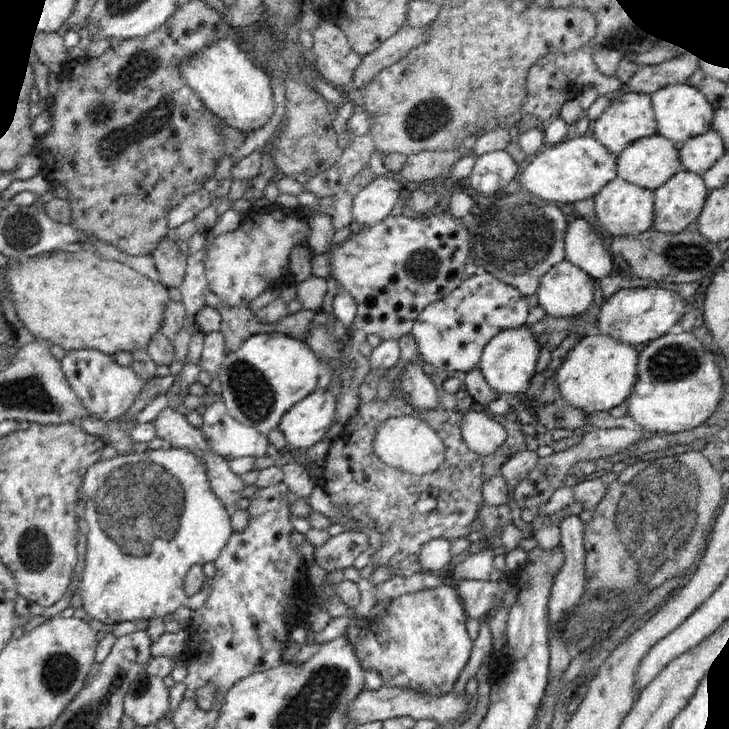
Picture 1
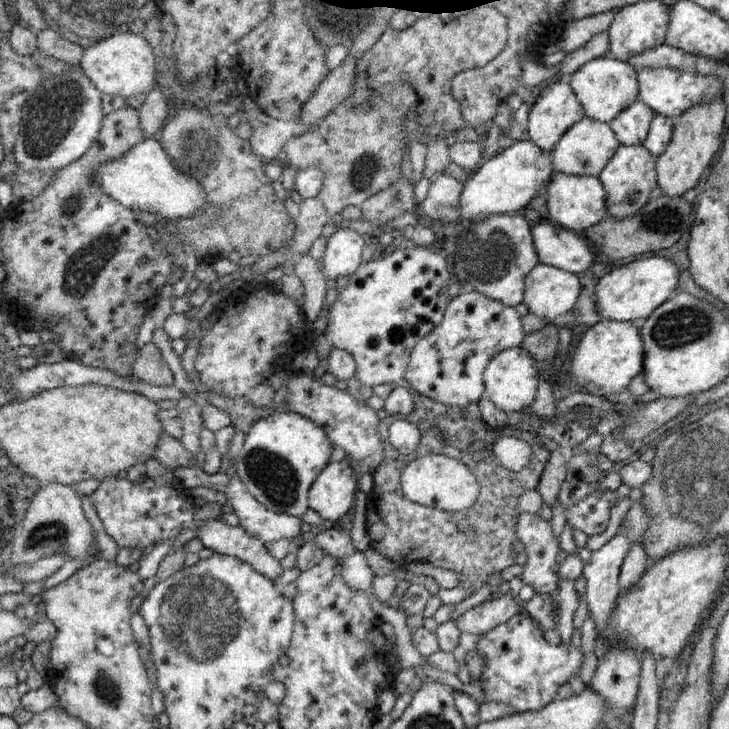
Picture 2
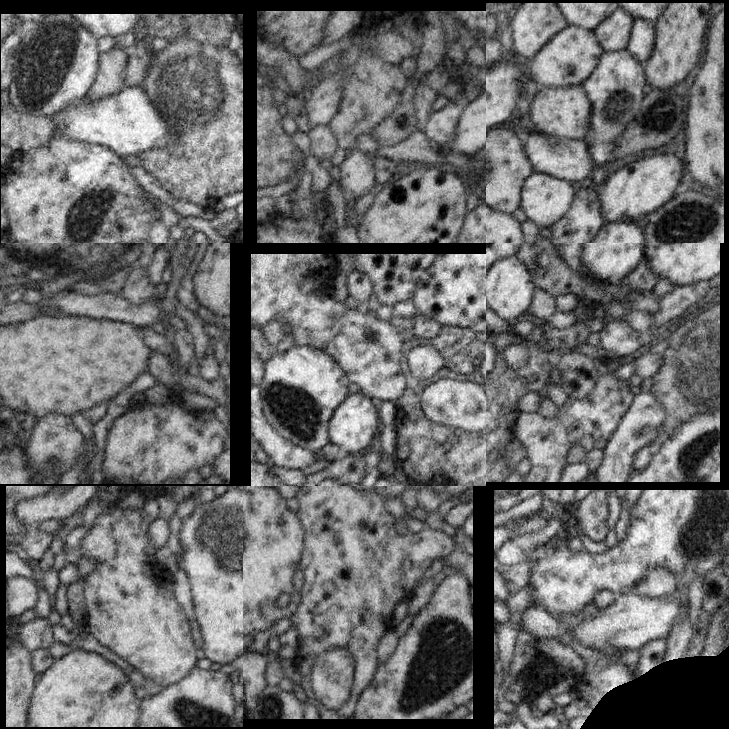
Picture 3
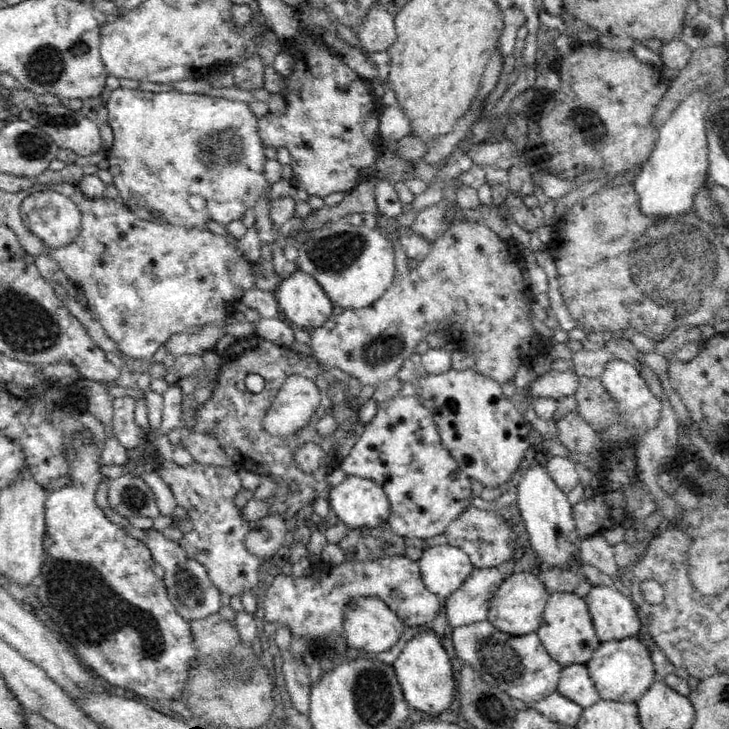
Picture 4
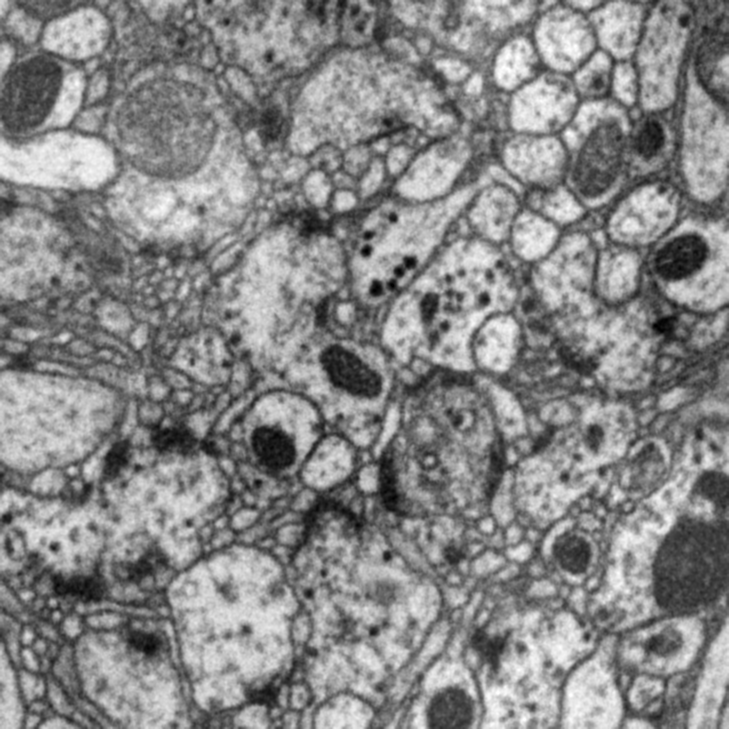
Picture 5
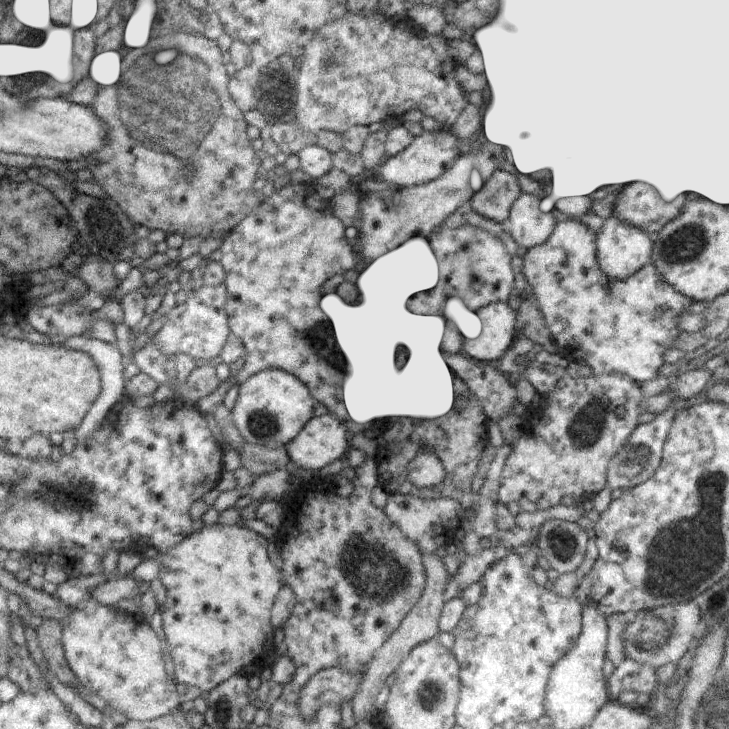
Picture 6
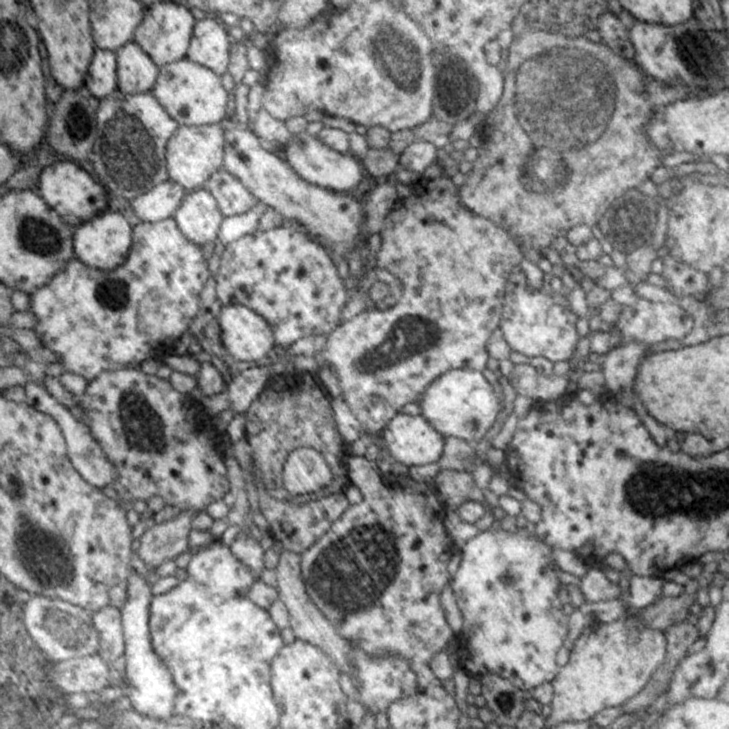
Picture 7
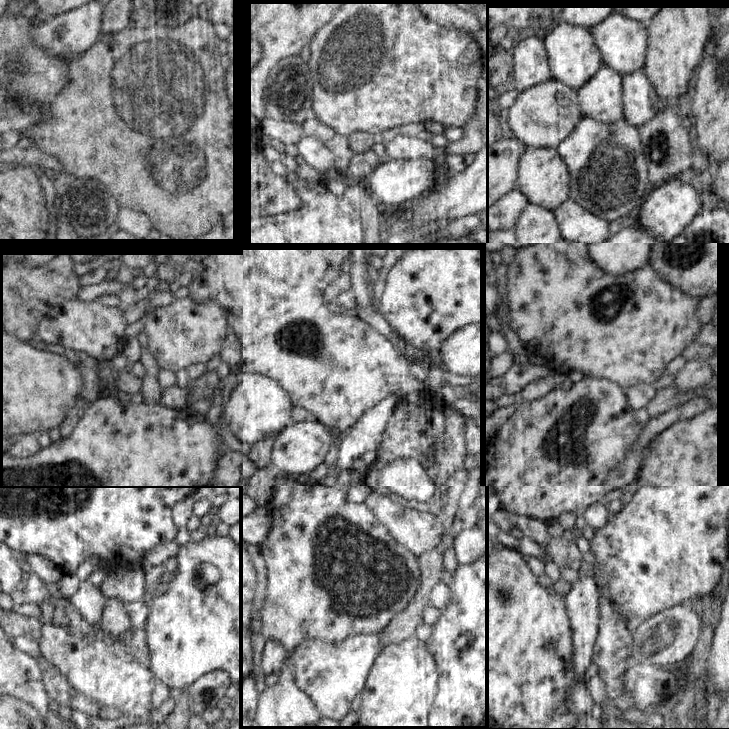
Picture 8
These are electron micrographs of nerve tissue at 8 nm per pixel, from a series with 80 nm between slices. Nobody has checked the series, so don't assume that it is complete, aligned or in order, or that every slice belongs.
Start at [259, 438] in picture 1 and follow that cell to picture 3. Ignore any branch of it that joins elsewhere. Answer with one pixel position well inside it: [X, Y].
[283, 453]

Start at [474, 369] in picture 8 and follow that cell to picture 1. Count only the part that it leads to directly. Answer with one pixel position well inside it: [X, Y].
[508, 363]

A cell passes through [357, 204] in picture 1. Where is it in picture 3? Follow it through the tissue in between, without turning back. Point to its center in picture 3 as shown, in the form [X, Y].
[358, 172]

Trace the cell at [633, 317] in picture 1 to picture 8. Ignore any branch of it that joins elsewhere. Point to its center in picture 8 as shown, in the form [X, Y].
[669, 210]

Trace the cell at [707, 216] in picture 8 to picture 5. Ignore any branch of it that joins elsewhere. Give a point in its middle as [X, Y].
[701, 265]

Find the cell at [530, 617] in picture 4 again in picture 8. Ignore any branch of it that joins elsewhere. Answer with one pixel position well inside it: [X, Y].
[544, 179]

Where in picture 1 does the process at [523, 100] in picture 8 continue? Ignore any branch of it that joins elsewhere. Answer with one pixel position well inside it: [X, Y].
[649, 163]

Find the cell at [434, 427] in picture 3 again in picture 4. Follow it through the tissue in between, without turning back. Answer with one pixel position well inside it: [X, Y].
[235, 413]

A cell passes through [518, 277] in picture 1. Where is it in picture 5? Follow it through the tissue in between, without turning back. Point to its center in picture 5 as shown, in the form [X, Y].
[490, 215]

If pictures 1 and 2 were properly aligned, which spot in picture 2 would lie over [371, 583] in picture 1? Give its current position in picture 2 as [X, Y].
[441, 627]

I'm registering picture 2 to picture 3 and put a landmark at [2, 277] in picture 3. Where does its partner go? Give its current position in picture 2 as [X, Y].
[10, 340]

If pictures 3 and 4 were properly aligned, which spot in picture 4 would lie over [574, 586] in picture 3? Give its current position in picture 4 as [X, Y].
[73, 457]

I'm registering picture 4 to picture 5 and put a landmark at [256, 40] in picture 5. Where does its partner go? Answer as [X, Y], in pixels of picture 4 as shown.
[726, 377]

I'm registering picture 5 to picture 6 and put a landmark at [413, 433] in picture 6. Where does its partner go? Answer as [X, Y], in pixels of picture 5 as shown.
[421, 450]

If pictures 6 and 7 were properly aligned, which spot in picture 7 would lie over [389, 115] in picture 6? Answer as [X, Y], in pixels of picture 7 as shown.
[339, 115]

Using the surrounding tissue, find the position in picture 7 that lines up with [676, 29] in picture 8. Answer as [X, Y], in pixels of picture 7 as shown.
[66, 4]

